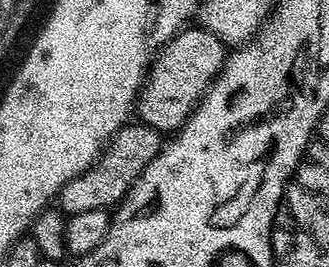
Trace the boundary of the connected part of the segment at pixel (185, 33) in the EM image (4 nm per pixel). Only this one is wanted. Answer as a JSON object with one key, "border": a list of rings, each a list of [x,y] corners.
{"border":[[[199,25],[185,26],[152,59],[136,97],[135,118],[155,131],[175,132],[200,102],[201,95],[208,90],[209,84],[223,67],[225,58],[226,44],[214,37],[214,33],[205,31]]]}

